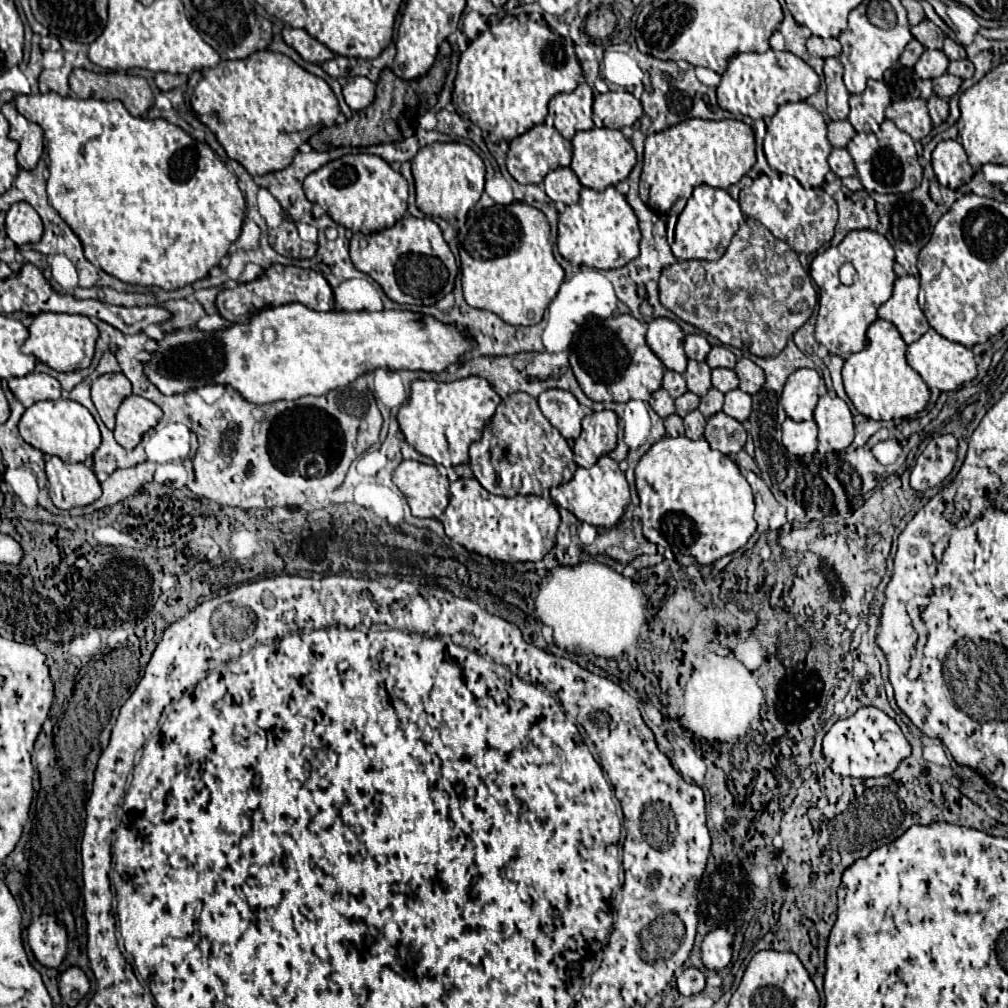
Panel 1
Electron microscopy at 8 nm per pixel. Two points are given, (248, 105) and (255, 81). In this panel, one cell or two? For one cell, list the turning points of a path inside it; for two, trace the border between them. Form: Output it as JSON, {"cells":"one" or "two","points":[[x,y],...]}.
{"cells":"one","points":[[252,94]]}

